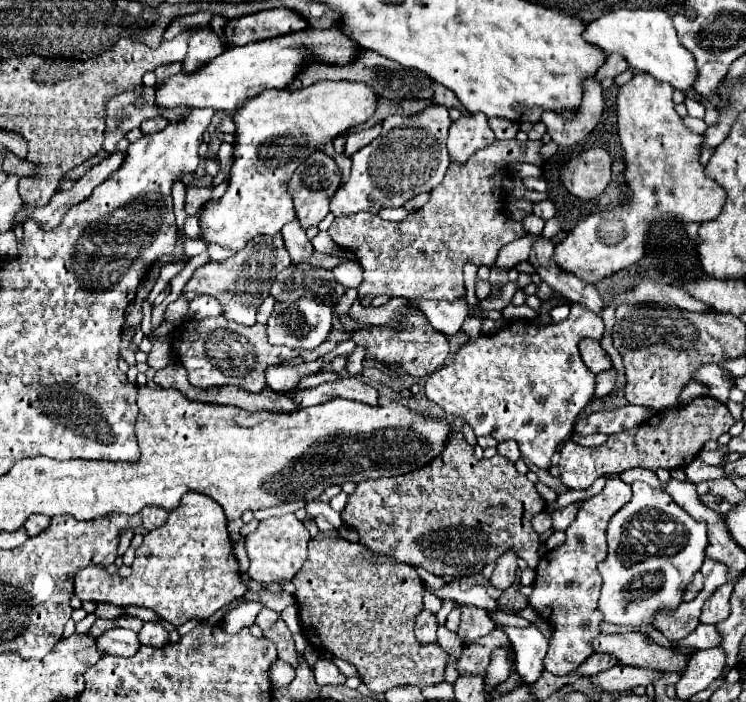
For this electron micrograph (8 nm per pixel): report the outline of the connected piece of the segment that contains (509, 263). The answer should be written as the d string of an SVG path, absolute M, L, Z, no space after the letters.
M526 235L522 239L516 239L516 241L508 243L506 247L502 247L498 257L496 257L496 267L508 271L508 269L516 267L518 263L526 261L532 243L534 243L534 235Z

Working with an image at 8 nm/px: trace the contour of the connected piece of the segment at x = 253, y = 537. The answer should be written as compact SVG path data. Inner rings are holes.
M288 513L286 517L270 517L258 525L254 533L246 537L246 553L250 557L250 577L260 583L270 581L290 581L302 563L306 561L306 547L308 547L310 533L294 517L294 513Z

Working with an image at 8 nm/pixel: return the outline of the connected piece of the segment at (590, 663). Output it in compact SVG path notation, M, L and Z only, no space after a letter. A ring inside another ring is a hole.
M594 653L588 661L584 661L584 663L578 667L578 671L580 671L582 675L586 675L586 677L592 677L592 675L596 675L596 673L600 673L600 671L606 671L606 669L618 665L618 663L620 663L620 661L618 661L616 657L612 657L612 655L608 655L608 653Z

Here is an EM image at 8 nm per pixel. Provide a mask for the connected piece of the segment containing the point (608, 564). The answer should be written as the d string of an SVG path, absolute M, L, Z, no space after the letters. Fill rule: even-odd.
M646 483L632 485L632 501L626 503L608 525L608 557L598 565L602 575L602 595L600 595L600 611L604 621L616 625L652 625L654 613L662 607L674 609L682 603L682 593L690 583L692 575L700 571L704 563L706 549L706 521L696 521L686 513L678 503L672 501L668 493L662 489L654 489Z

